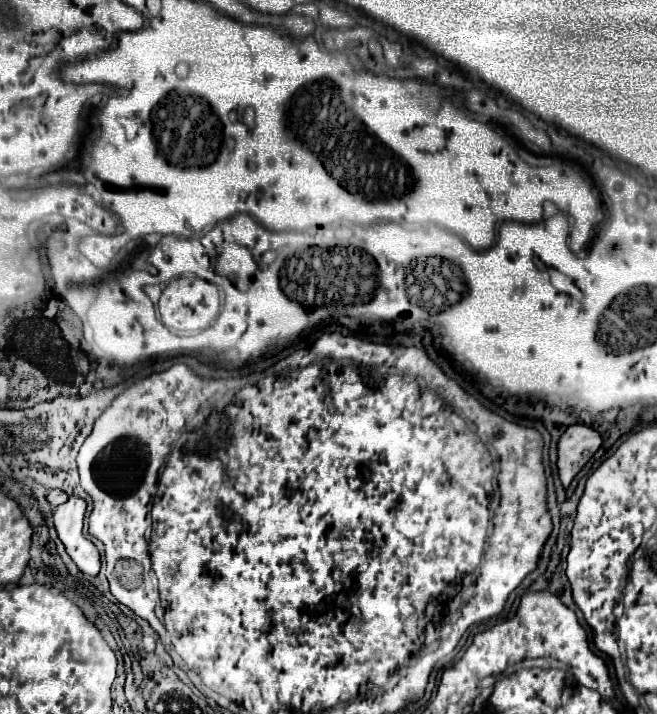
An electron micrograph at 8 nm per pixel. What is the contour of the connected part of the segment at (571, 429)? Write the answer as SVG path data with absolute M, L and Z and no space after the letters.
M568 426L558 442L558 472L564 488L570 486L574 476L602 446L602 436L590 426Z

